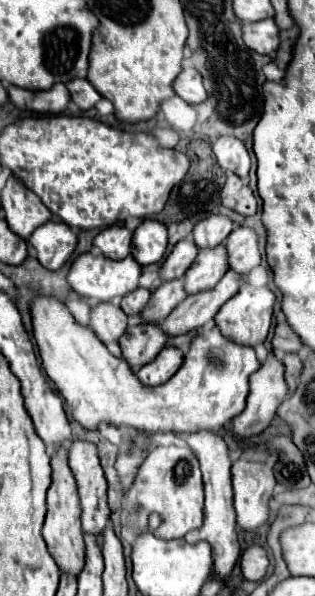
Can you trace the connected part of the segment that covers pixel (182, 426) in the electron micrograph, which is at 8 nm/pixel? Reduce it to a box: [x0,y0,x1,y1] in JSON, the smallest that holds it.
[30,296,260,432]

